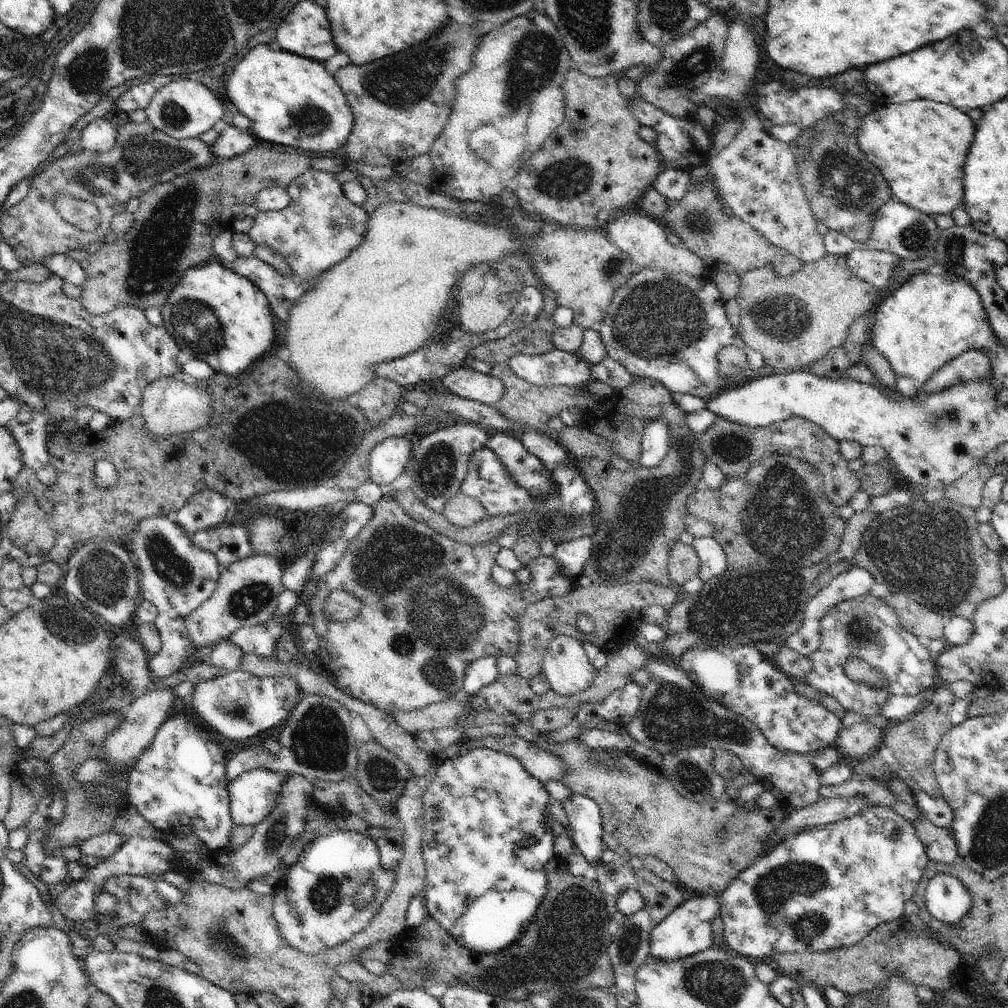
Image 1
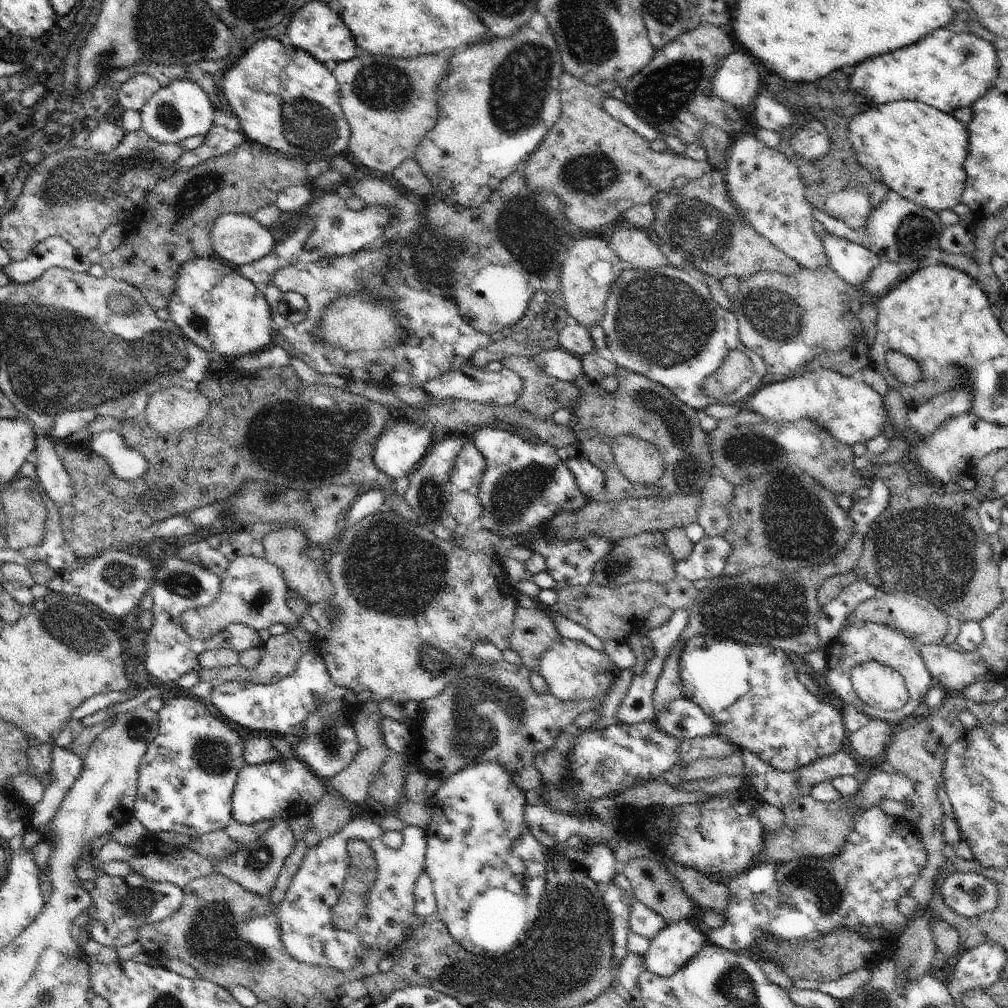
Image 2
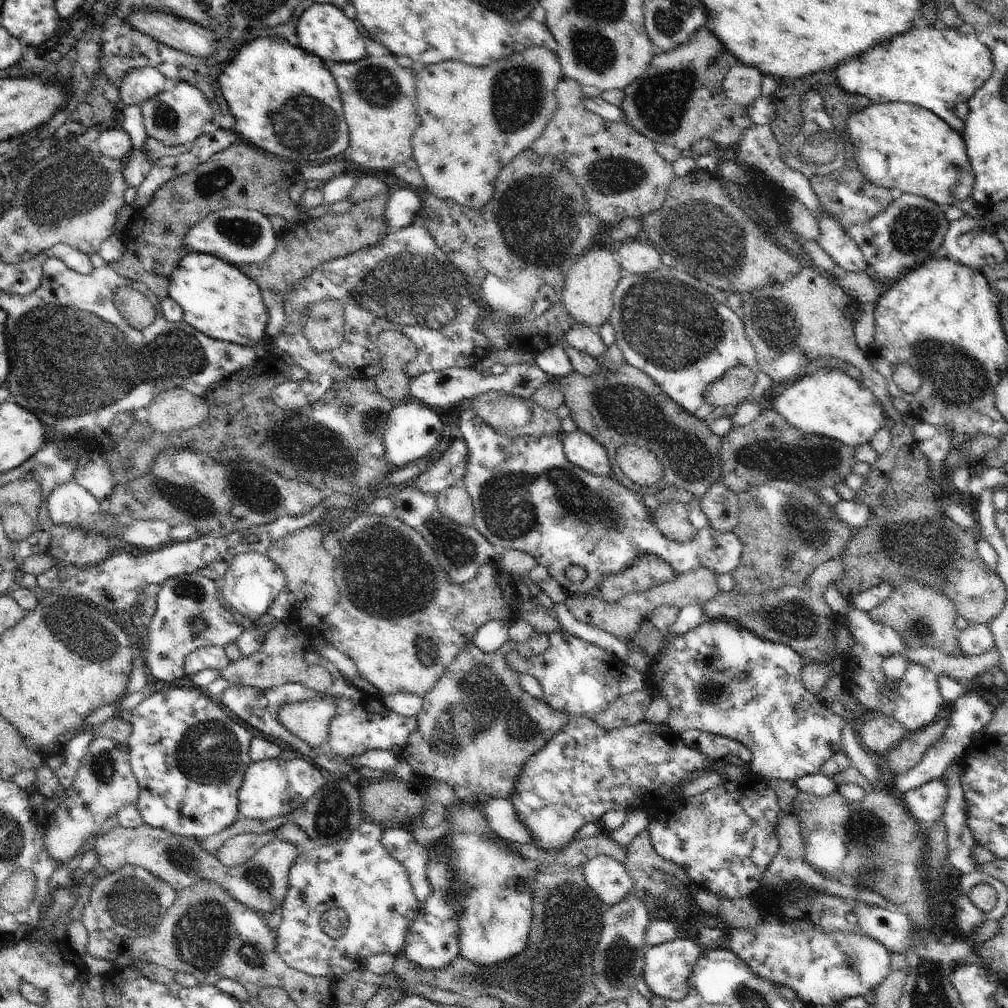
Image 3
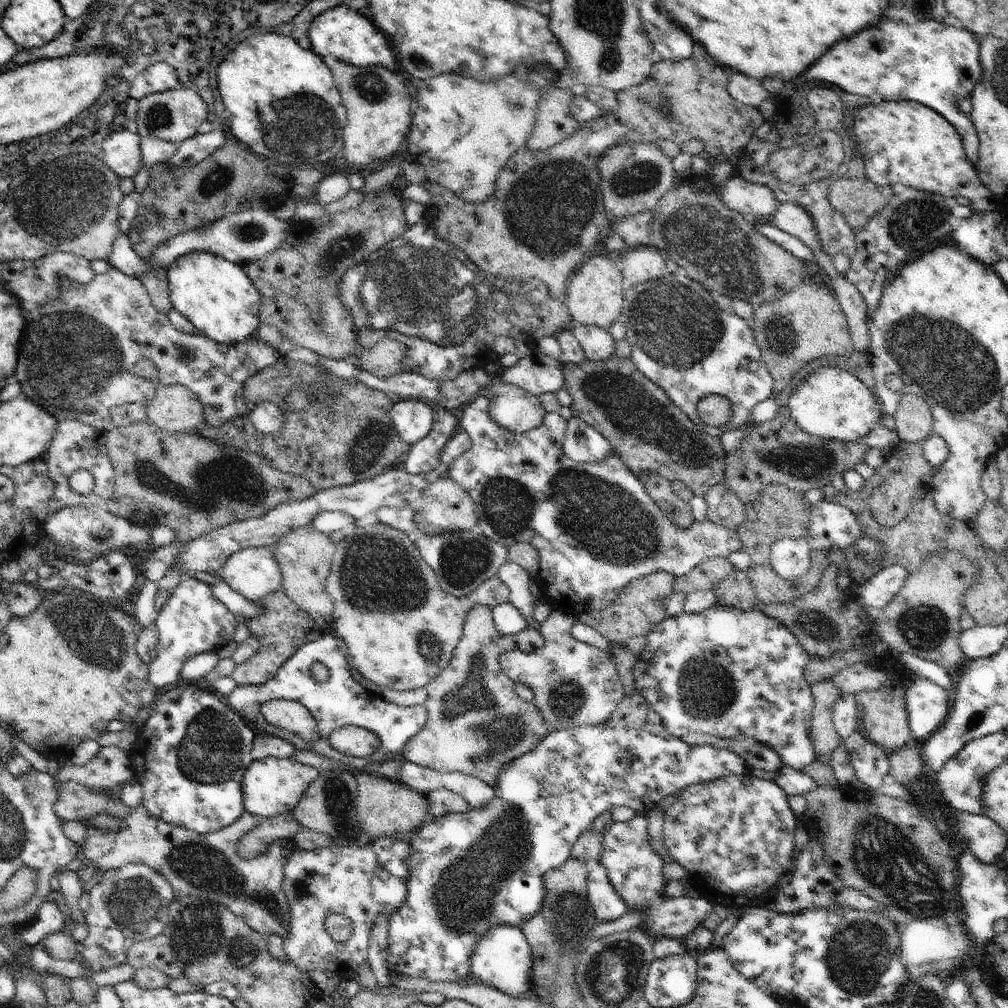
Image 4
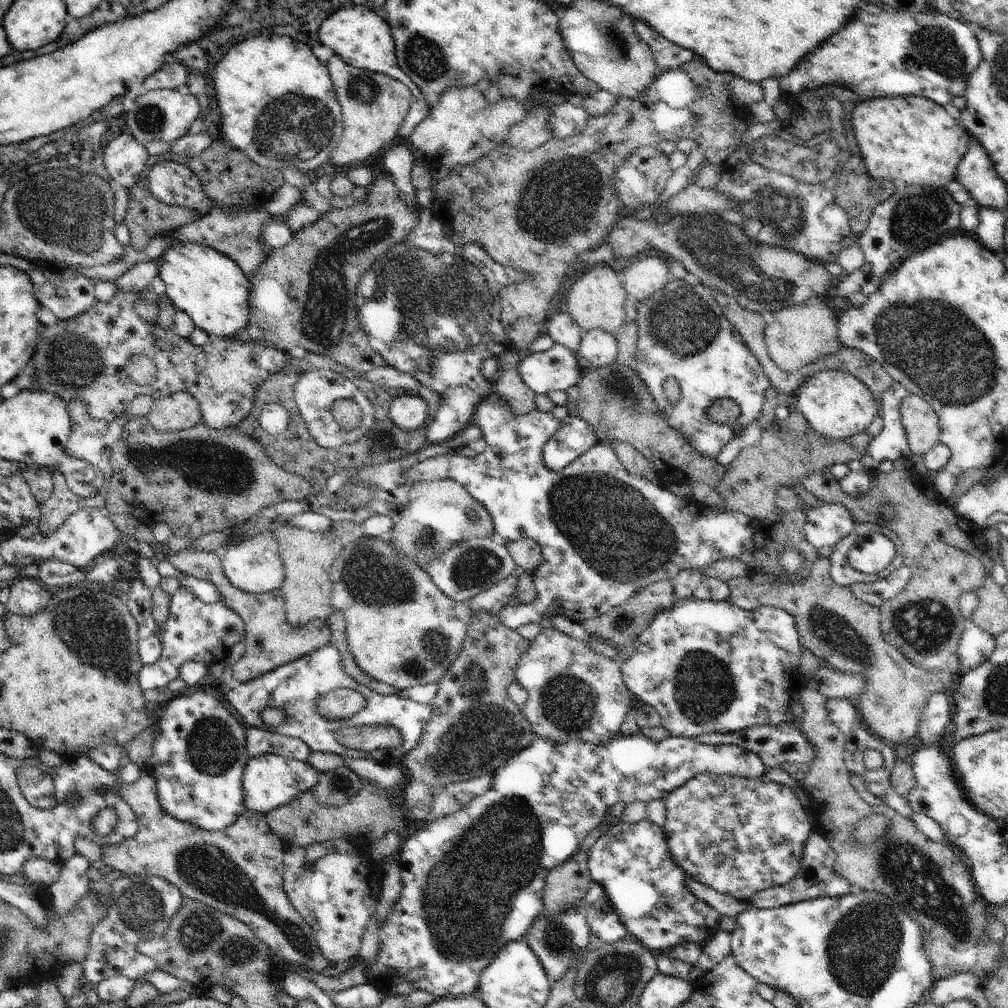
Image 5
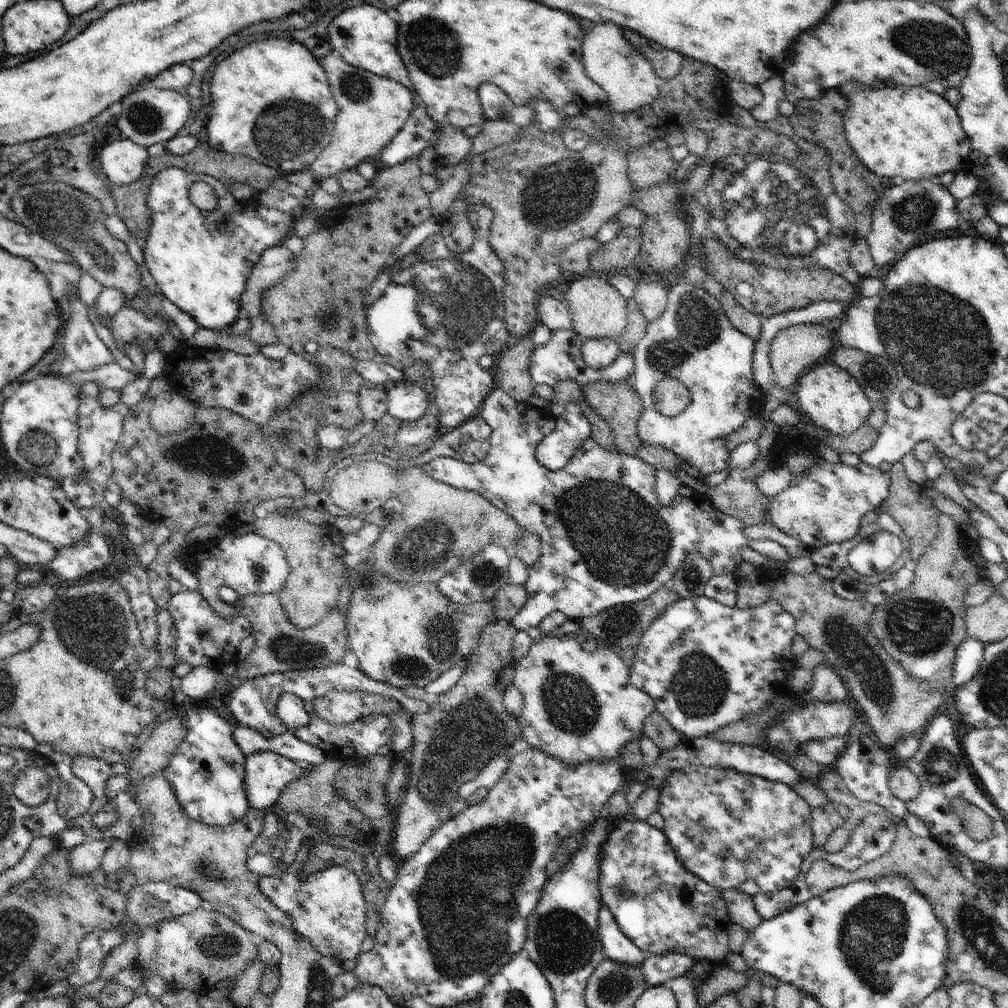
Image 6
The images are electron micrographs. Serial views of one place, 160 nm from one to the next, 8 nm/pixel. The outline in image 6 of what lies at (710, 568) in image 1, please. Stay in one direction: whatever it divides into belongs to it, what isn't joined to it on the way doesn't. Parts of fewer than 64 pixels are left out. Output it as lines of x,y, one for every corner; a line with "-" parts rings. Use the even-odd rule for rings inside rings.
494,388
482,403
479,414
492,427
490,448
482,460
470,464
450,457
438,457
422,468
437,481
480,493
518,525
540,538
542,554
536,563
527,568
529,579
523,584
528,600
511,620
517,631
537,627
551,612
564,612
569,619
581,621
616,605
646,600
660,587
669,585
686,553
699,552
710,562
716,575
737,573
742,561
740,548
743,546
753,548
770,560
791,560
782,544
771,539
747,538
743,532
746,526
741,520
710,508
702,494
692,487
682,487
672,505
660,505
655,495
656,468
636,456
606,450
591,436
583,440
560,471
546,468
536,458
536,451
540,441
556,428
557,417
550,408
536,408
529,402
518,402
505,390

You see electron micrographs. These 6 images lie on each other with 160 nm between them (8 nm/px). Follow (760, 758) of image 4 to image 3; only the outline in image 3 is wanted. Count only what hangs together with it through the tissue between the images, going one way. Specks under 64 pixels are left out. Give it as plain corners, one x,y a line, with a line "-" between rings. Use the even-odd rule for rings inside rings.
689,729
681,735
681,738
688,748
699,750
710,760
742,761
744,764
752,762
750,752
742,744
726,736
704,730

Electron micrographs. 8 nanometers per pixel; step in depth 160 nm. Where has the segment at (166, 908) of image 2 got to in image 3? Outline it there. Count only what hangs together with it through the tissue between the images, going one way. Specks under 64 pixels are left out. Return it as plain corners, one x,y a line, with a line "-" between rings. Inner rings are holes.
124,866
118,872
98,879
92,887
90,902
84,908
81,922
88,932
87,954
115,962
139,940
162,924
172,907
177,891
140,866

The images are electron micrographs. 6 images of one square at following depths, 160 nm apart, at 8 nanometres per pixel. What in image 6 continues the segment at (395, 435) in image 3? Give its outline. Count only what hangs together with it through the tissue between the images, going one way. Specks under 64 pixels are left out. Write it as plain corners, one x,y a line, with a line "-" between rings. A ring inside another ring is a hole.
412,381
397,383
387,395
389,396
387,412
403,423
420,420
432,400
432,396

